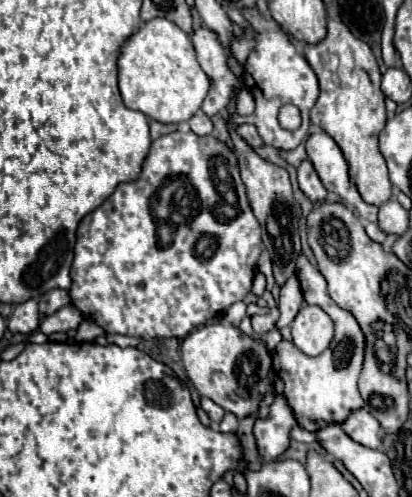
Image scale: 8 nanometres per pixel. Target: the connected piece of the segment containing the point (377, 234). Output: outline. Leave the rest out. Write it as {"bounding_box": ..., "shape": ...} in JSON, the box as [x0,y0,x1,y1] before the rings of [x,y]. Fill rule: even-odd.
{"bounding_box":[364,221,386,243],"shape":[[[364,221],[364,229],[366,229],[368,237],[370,237],[372,241],[376,241],[376,243],[382,243],[382,241],[386,239],[386,233],[378,227],[378,223],[366,223],[366,221]]]}

